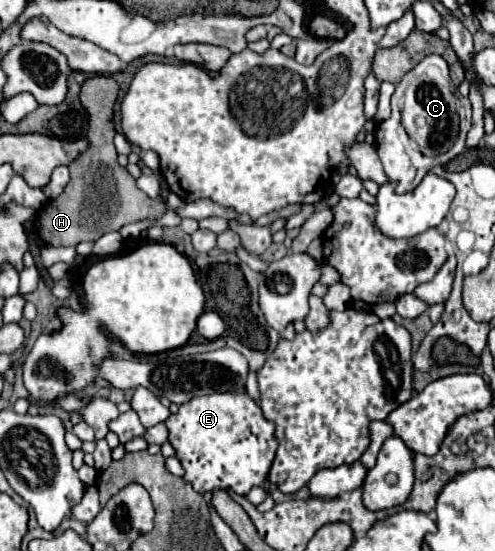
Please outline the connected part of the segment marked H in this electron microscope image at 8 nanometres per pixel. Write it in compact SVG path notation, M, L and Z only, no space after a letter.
M109 76L87 78L81 86L81 104L89 114L87 138L91 146L69 164L71 180L63 194L55 200L49 200L37 216L37 232L45 244L75 246L77 242L95 242L105 232L119 230L121 226L139 220L157 220L167 210L163 202L153 200L145 192L141 192L135 178L117 162L113 144L113 106L117 100L117 92L119 84Z

